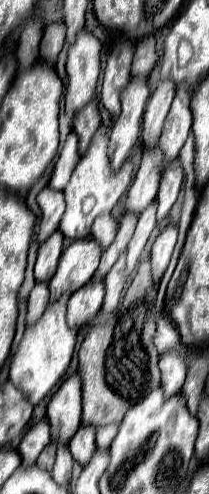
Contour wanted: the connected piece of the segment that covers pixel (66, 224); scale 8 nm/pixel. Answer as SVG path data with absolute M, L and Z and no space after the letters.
M100 127L98 133L94 135L94 141L90 143L90 149L82 155L80 163L76 165L76 169L64 189L66 211L60 221L60 231L62 231L64 239L70 239L70 241L86 239L90 235L92 221L102 213L110 213L112 207L116 205L116 201L122 197L124 191L120 191L120 189L124 189L122 181L118 181L118 173L114 173L110 169L110 161L108 161L108 133L104 127Z

